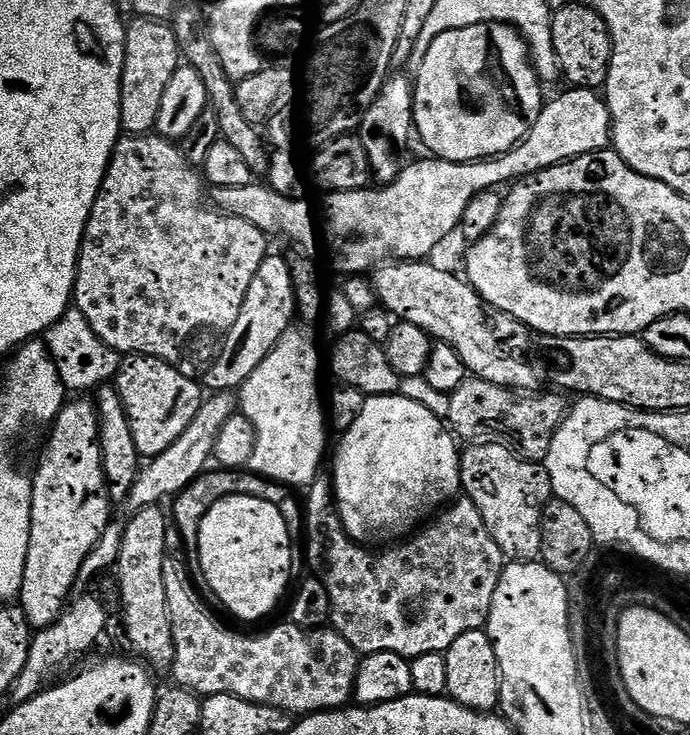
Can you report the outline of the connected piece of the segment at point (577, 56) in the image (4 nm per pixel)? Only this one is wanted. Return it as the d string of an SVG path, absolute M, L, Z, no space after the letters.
M569 2L553 15L552 33L563 79L577 88L603 89L612 61L612 35L600 15L582 2Z

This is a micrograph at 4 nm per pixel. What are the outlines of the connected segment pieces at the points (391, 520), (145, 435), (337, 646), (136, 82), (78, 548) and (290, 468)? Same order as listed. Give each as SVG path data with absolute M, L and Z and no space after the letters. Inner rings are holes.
M397 394L367 397L362 406L362 414L358 414L354 426L343 432L339 439L340 445L336 448L336 461L332 464L330 479L334 485L340 521L351 540L365 546L403 541L409 534L415 533L429 517L451 505L461 495L462 452L459 447L456 449L457 437L443 419L406 396Z
M133 356L125 359L120 367L119 375L116 376L114 383L120 391L120 397L124 403L124 410L128 415L130 424L130 434L134 436L134 446L138 446L141 457L153 458L162 454L174 443L180 435L194 422L194 414L198 414L202 403L202 388L196 384L184 372L176 369L175 363L167 360L155 360L152 356Z
M172 554L165 555L162 562L162 582L166 582L166 606L170 614L170 626L174 634L174 662L170 669L175 683L181 688L189 688L197 696L230 694L246 702L258 702L274 706L288 712L294 718L312 716L315 712L334 712L349 703L356 691L356 675L360 669L361 657L331 627L300 628L285 622L261 636L239 636L228 628L223 628L210 613L204 609L188 568Z
M139 18L133 19L131 23L124 30L120 127L128 136L147 136L155 129L166 86L170 86L170 78L174 78L174 74L182 66L182 57L171 23Z
M76 398L65 403L64 408L52 421L48 445L40 456L36 476L31 477L30 546L26 554L26 570L20 587L18 607L36 630L50 627L63 614L69 599L67 596L71 594L72 587L77 587L79 568L102 538L110 521L110 501L108 489L104 486L104 467L100 453L100 423L96 417L95 403L91 399L82 399L86 398Z
M290 330L286 334L282 334L282 338L278 338L274 350L270 350L270 354L266 354L266 358L262 358L262 366L258 366L258 370L254 370L254 374L250 374L250 378L246 378L246 382L240 385L238 389L238 408L250 422L250 426L254 426L254 434L256 435L254 454L250 454L250 462L247 467L255 472L257 476L264 476L267 480L275 480L277 484L285 486L293 484L294 487L303 489L305 486L313 484L317 476L321 475L320 463L324 460L324 447L328 444L330 424L326 419L326 404L322 396L320 400L320 352L316 349L315 342L306 333L296 331Z

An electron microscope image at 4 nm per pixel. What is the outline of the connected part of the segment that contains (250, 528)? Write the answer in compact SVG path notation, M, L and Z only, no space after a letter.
M227 496L214 502L206 518L202 518L195 555L200 556L200 572L209 590L224 603L230 615L240 620L264 620L279 606L288 588L288 579L292 576L292 544L294 538L277 501L253 496Z

